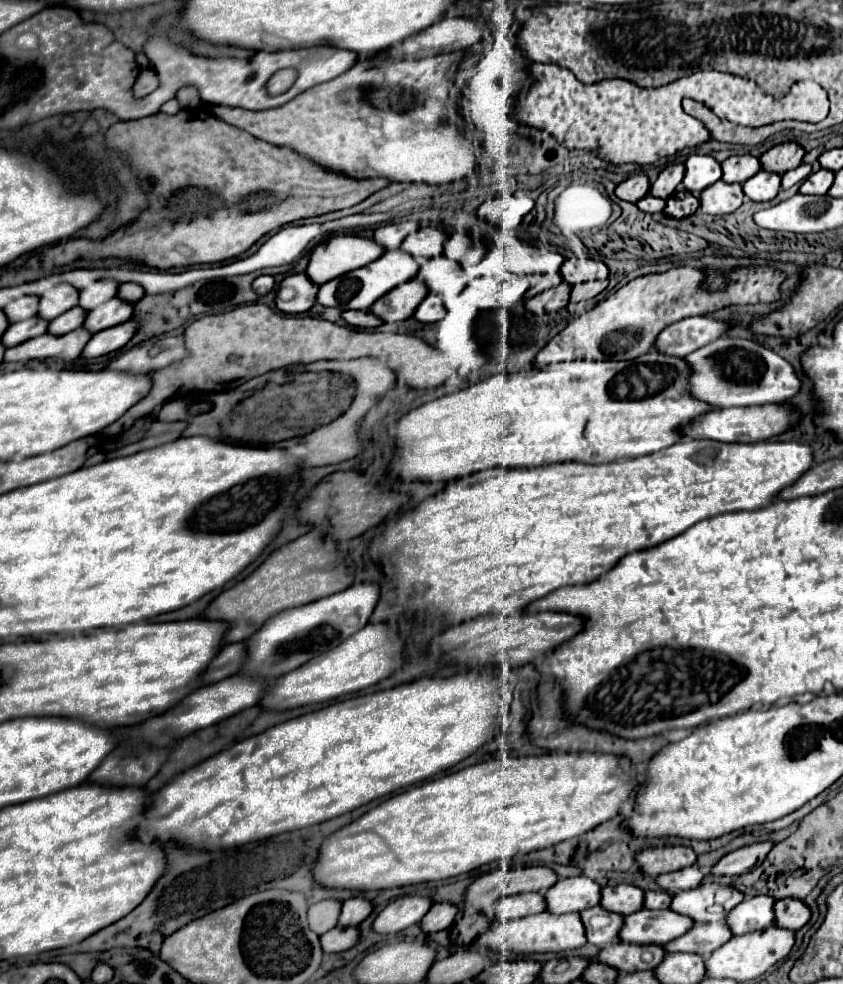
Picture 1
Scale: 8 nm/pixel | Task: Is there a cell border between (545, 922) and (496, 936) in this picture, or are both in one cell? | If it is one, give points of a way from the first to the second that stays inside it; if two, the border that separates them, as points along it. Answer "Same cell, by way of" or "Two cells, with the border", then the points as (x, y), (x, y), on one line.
Same cell, by way of (520, 929)

